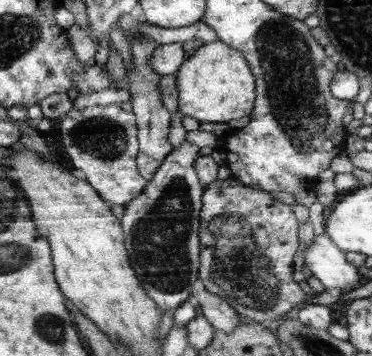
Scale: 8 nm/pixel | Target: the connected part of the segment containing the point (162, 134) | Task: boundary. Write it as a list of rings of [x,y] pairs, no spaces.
[[[132,34],[132,42],[129,45],[131,47],[133,67],[126,72],[126,75],[129,81],[128,91],[131,94],[130,103],[133,106],[131,110],[137,115],[138,142],[141,144],[141,152],[138,154],[137,165],[139,174],[145,175],[146,180],[150,182],[154,174],[158,172],[158,168],[162,165],[162,162],[169,156],[169,152],[173,150],[173,146],[167,140],[169,126],[171,126],[169,124],[169,116],[171,114],[169,114],[169,110],[163,104],[161,90],[159,90],[159,84],[157,84],[160,81],[161,74],[150,65],[152,54],[160,44],[141,35],[135,37],[135,34]]]

